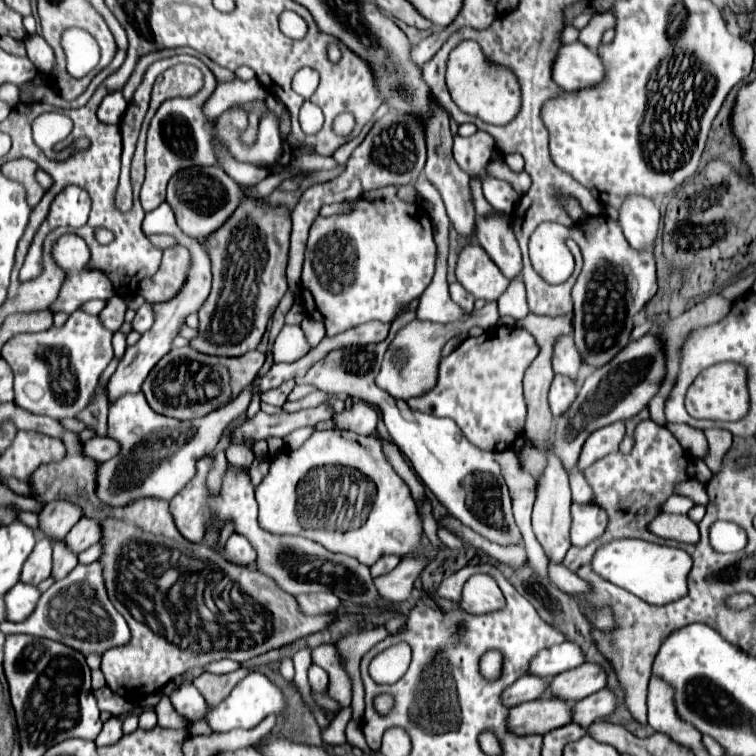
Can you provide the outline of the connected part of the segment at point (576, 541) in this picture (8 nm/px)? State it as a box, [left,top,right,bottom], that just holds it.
[571,504,609,548]

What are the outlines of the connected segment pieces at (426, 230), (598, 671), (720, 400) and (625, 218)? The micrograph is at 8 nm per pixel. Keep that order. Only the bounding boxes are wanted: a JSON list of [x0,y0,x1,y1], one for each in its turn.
[[301,186,435,336],[549,664,607,702],[685,364,749,420],[619,194,659,248]]

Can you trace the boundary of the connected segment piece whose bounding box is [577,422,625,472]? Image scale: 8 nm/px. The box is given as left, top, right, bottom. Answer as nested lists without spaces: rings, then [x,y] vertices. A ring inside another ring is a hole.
[[[615,422],[615,424],[609,424],[605,428],[595,430],[587,438],[587,442],[583,444],[583,450],[581,450],[581,456],[579,456],[579,462],[577,462],[579,472],[589,468],[593,462],[601,460],[603,456],[617,452],[623,436],[625,436],[625,424],[623,422]]]

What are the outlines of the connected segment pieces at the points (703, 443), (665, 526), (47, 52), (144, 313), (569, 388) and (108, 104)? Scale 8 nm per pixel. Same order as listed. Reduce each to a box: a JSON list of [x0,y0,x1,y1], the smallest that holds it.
[[667,424,709,458],[647,512,699,544],[25,34,55,70],[133,304,153,334],[549,374,579,416],[97,90,127,124]]

